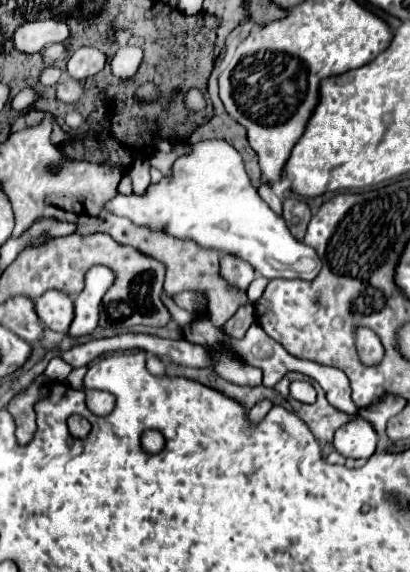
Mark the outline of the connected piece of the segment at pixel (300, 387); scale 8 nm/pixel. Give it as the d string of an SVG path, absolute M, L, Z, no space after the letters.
M297 380L291 384L291 398L305 402L305 404L313 404L317 398L317 392L309 382L305 380Z

